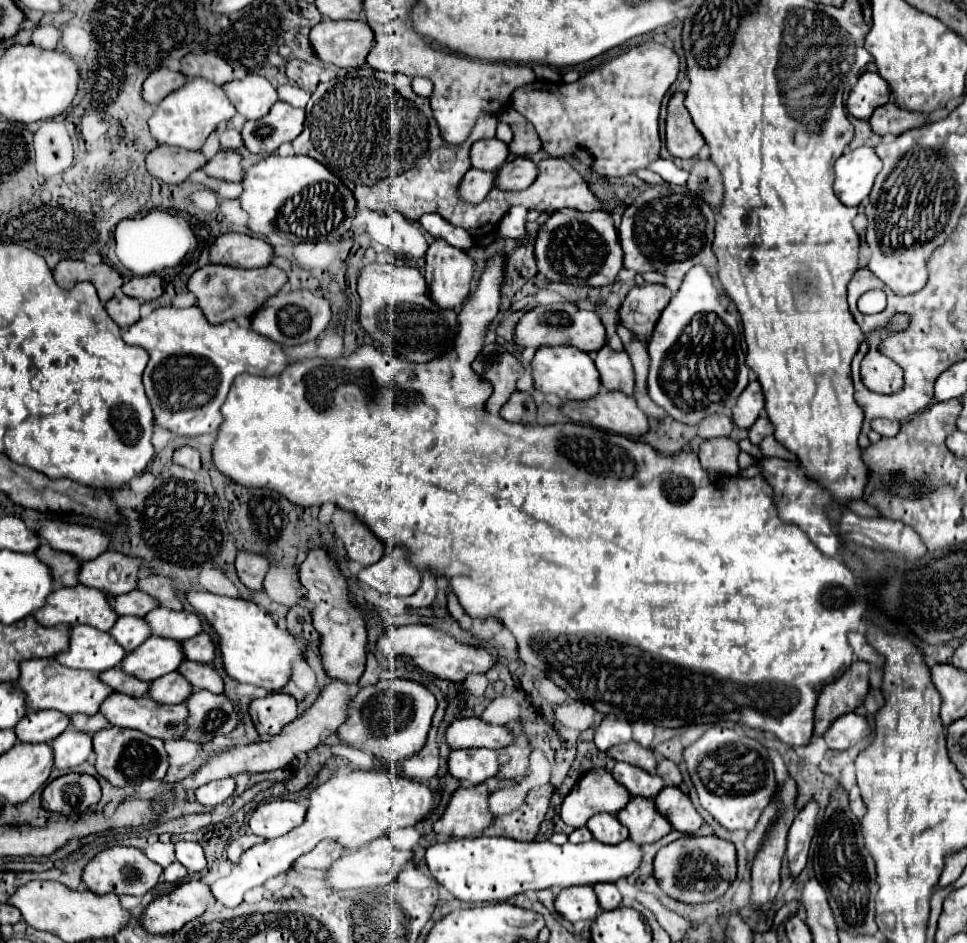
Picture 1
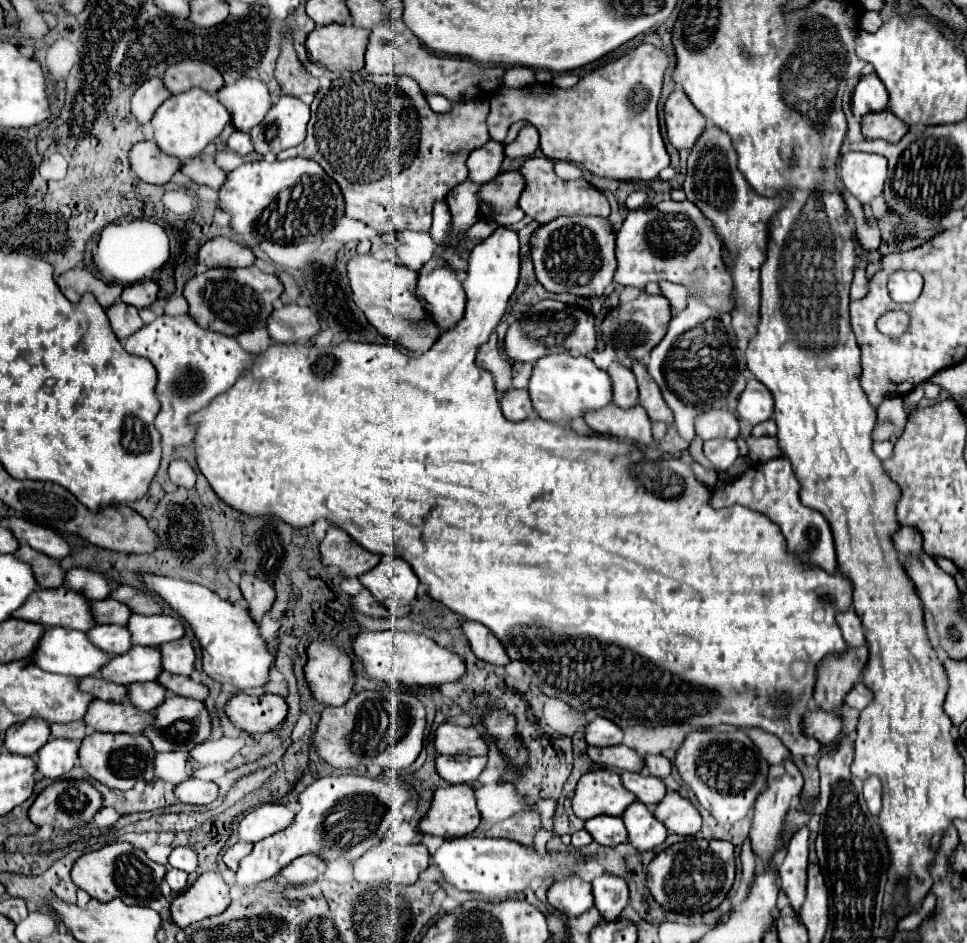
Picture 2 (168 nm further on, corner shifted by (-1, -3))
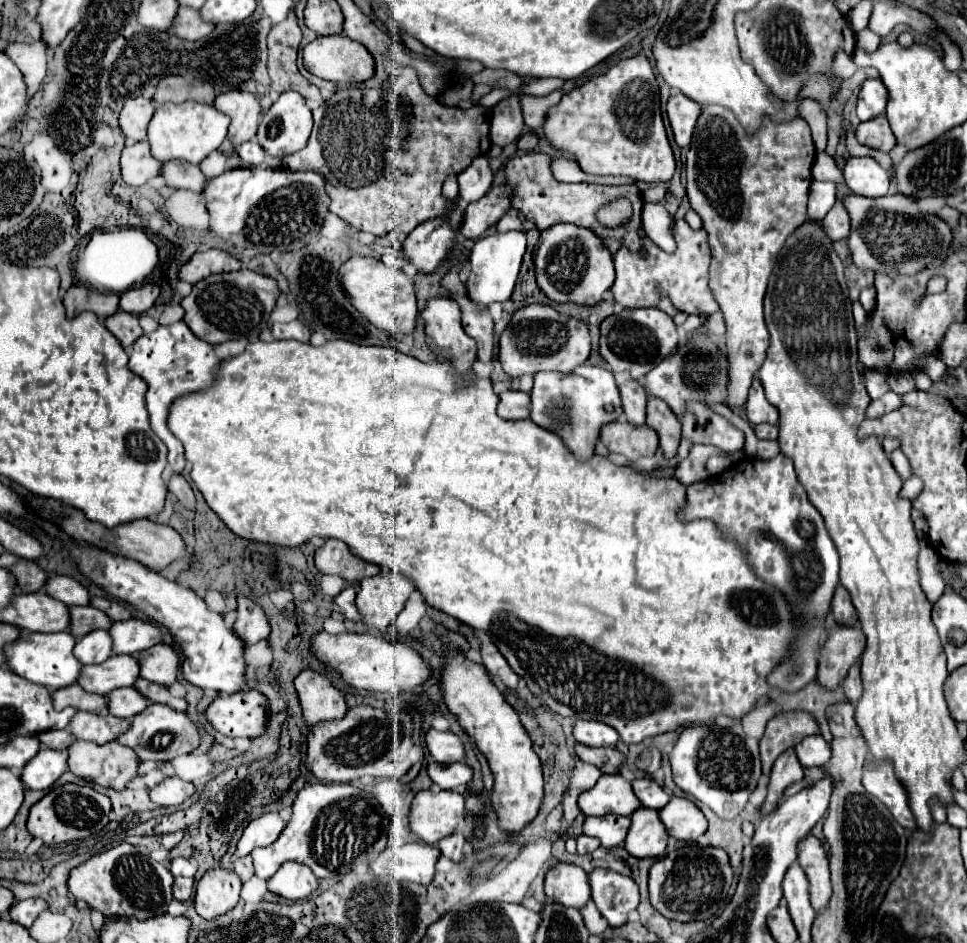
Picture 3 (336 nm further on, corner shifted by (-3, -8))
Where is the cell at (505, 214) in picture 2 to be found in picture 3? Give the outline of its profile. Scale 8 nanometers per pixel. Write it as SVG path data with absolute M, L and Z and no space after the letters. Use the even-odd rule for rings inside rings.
M493 187L485 197L481 197L475 203L469 203L465 209L461 235L465 239L477 239L481 237L487 227L493 227L511 207L511 195L513 191L503 187Z

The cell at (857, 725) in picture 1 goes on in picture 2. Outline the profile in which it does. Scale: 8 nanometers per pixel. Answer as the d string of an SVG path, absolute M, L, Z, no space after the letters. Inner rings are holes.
M823 710L807 712L803 718L803 728L809 736L817 738L823 746L829 746L837 740L839 732L843 730L843 716L841 714L829 714Z

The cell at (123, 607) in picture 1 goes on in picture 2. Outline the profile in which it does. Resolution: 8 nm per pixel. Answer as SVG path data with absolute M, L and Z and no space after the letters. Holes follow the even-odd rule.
M113 598L91 602L91 610L97 624L127 624L131 618L131 608L123 602L117 602Z

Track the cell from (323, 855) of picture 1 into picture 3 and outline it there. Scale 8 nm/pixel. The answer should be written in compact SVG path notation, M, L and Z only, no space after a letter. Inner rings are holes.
M289 861L267 881L267 889L283 899L297 901L309 897L317 889L317 877L309 867Z

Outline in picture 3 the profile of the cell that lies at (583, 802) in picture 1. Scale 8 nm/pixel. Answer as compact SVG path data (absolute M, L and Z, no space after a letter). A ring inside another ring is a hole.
M613 773L601 775L595 787L581 793L579 807L585 815L631 815L641 807L641 803L633 793L631 783L625 777Z

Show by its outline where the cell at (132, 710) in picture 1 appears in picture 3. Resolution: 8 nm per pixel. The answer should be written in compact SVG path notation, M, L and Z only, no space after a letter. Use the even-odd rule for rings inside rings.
M75 713L75 717L69 723L69 731L75 739L81 741L93 741L93 743L107 743L115 741L125 729L129 727L127 719L113 717L109 713L95 715L95 713Z

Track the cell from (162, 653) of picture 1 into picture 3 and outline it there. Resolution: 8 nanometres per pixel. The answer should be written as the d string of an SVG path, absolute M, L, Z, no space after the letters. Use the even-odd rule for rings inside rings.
M111 655L99 665L85 665L77 677L77 683L87 693L105 695L119 687L131 687L137 679L137 657Z

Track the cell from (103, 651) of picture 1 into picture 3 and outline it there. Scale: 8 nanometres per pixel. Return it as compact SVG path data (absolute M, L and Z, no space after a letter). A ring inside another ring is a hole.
M67 631L61 633L23 633L19 639L15 639L13 643L3 647L5 659L7 659L7 667L37 685L43 687L51 687L51 689L61 689L67 685L73 685L79 671L81 671L81 663L73 657L73 645L75 645L75 637L69 637Z

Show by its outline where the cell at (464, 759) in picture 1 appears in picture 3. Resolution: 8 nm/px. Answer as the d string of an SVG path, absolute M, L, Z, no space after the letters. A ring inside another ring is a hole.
M431 761L427 765L427 773L429 773L431 781L441 789L455 789L459 785L467 785L473 777L473 769L465 763L441 765L441 763Z

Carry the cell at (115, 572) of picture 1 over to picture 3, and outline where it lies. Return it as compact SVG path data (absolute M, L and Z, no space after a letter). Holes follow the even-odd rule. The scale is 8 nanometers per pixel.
M53 575L47 579L45 583L45 593L49 597L55 597L57 601L65 603L67 607L71 605L89 605L89 593L87 589L71 579L71 577L65 577L65 575Z

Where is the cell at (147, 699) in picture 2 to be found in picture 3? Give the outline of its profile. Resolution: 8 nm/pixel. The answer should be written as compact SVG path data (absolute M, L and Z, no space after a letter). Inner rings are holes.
M133 687L113 689L111 693L105 695L105 699L107 699L107 711L121 719L131 719L149 705L149 701L141 697Z

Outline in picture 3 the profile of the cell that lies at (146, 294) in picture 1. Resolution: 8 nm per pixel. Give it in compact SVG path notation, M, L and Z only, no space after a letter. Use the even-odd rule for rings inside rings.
M145 283L141 287L133 287L125 293L121 293L121 301L119 301L119 307L127 313L133 313L133 315L141 315L145 313L147 309L153 307L155 299L159 297L159 287L153 285L153 283Z

